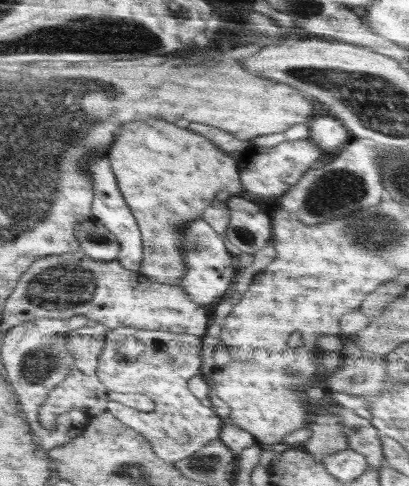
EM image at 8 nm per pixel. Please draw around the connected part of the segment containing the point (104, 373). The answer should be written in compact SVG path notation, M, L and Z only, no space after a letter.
M119 327L110 329L106 334L106 344L100 352L95 374L99 381L113 393L138 393L150 398L153 402L152 411L140 411L126 406L124 403L108 402L107 411L120 422L134 429L149 443L151 450L164 462L178 462L192 456L200 448L211 441L219 439L220 429L224 421L214 412L213 407L202 404L188 389L188 380L200 374L202 362L202 337L192 334L174 334L166 330L147 330L135 327Z

